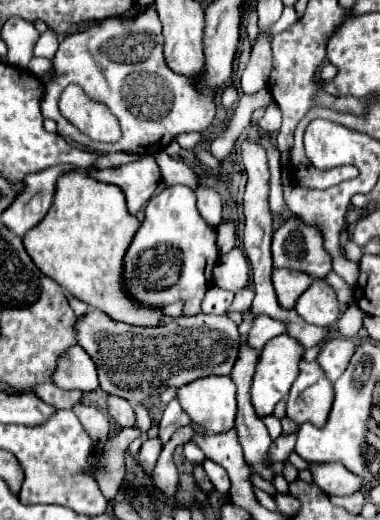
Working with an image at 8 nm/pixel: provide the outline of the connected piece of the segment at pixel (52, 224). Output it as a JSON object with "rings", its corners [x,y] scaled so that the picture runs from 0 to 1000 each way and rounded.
{"rings":[[[282,294],[261,298],[250,317],[229,325],[166,333],[150,344],[145,383],[129,410],[97,437],[66,448],[61,467],[103,521],[150,540],[182,567],[276,598],[303,617],[397,629],[413,625],[429,610],[424,594],[355,590],[355,583],[339,583],[345,575],[324,567],[324,540],[313,537],[324,517],[324,490],[355,444],[366,440],[366,425],[334,406],[324,367],[313,360],[276,356],[239,340],[239,329],[250,325],[313,321],[355,306],[366,302],[334,294]]]}

